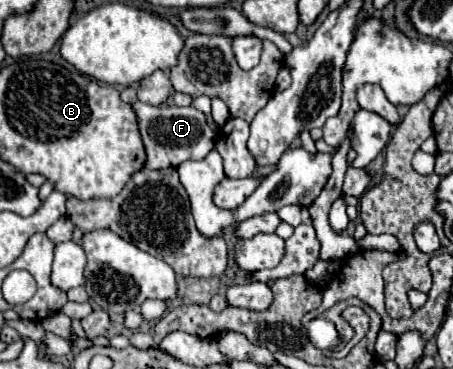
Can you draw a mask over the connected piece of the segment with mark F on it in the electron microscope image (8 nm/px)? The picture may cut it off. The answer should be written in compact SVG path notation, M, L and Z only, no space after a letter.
M142 101L132 103L132 109L138 117L140 135L146 147L146 167L148 169L164 169L178 167L188 159L204 159L214 149L214 131L208 127L206 117L196 107L154 107Z

